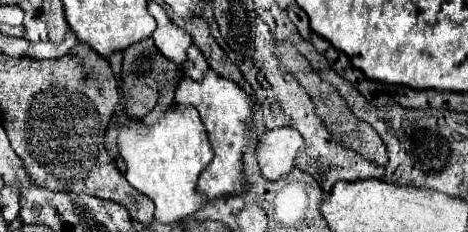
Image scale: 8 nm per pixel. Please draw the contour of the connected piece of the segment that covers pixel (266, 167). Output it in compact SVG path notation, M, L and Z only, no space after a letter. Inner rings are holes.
M291 127L265 131L257 145L261 175L267 181L277 181L279 177L287 175L293 169L293 161L301 145L303 137Z

